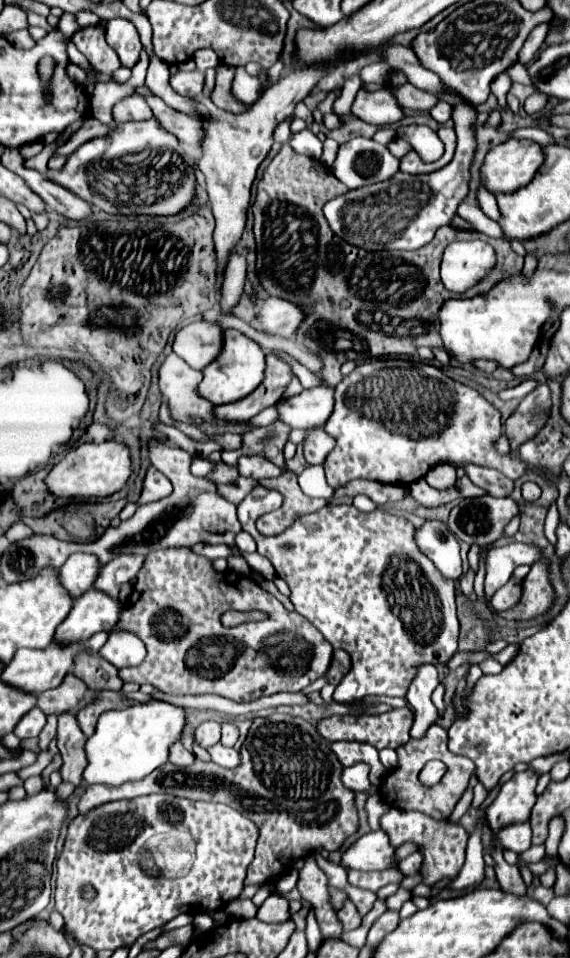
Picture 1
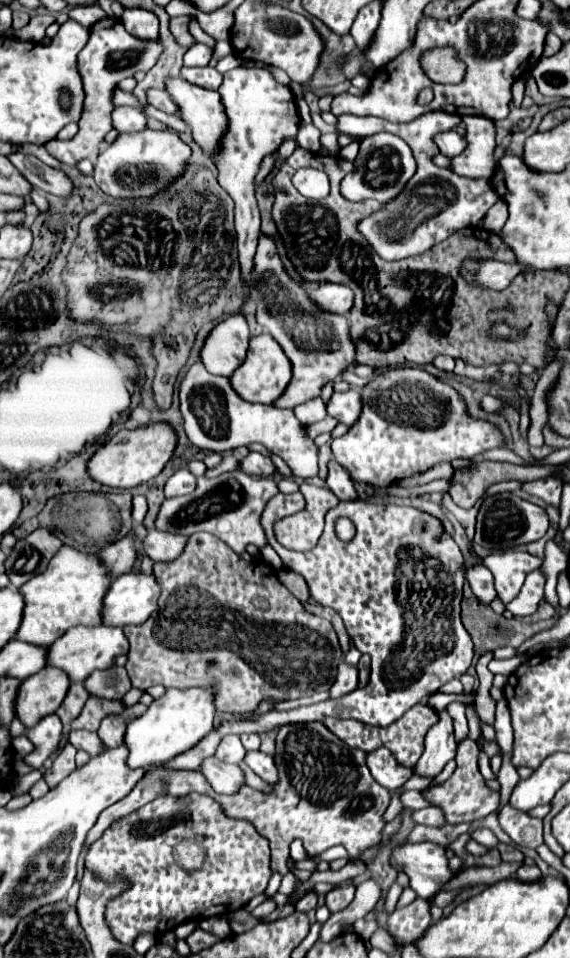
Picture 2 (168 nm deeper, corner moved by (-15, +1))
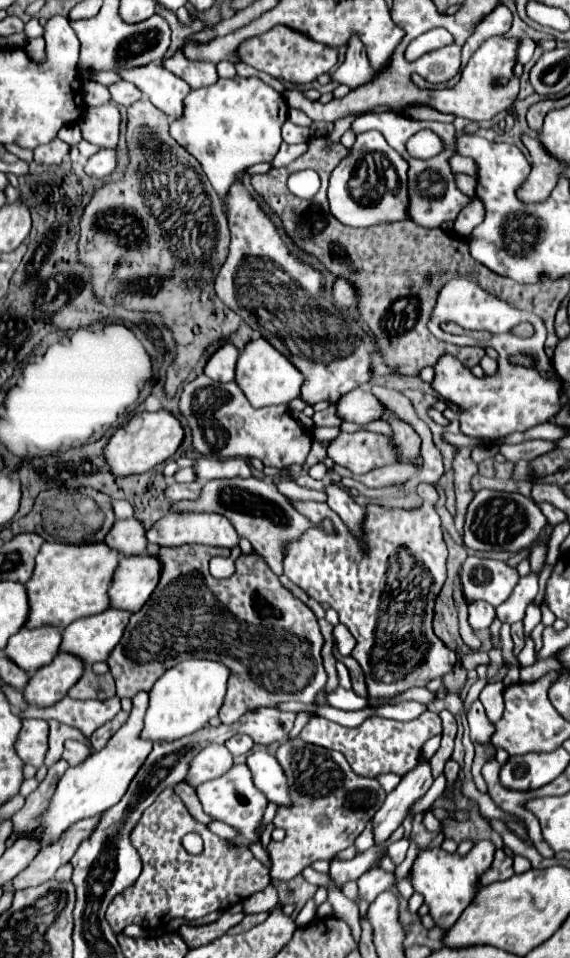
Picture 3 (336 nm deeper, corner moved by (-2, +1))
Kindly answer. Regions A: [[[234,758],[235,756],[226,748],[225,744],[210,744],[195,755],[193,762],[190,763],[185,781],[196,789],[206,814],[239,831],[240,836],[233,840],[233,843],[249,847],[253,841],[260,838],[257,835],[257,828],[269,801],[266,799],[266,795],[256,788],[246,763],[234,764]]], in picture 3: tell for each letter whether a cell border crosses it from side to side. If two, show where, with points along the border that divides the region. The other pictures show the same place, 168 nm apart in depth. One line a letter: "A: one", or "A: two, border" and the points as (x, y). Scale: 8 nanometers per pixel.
A: two, border (233, 763), (218, 777), (206, 780), (195, 788)

